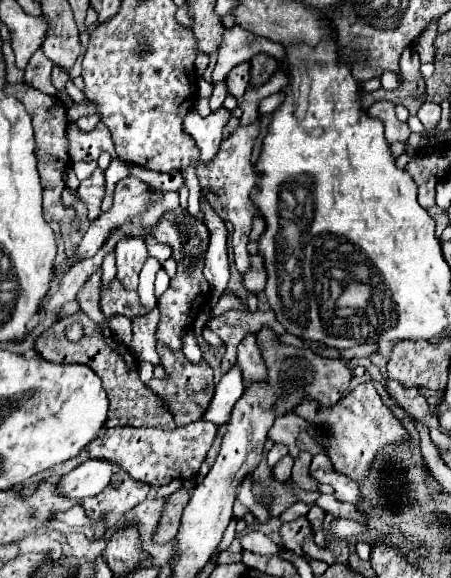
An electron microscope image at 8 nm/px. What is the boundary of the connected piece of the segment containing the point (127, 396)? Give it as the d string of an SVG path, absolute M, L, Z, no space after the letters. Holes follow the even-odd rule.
M84 312L76 316L64 316L58 324L54 324L48 332L44 332L36 340L36 350L44 360L50 360L56 364L86 364L98 374L110 398L106 428L110 426L152 426L162 430L176 428L174 414L166 410L166 402L156 392L152 392L140 382L138 360L132 356L132 352L124 344L114 340L108 324L94 324ZM72 322L80 322L84 326L84 336L78 342L70 342L64 334L66 326Z

